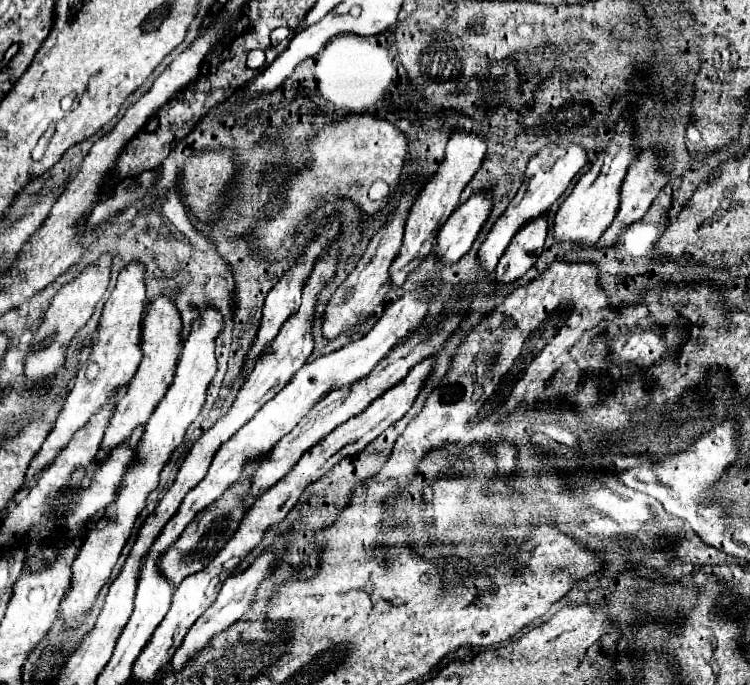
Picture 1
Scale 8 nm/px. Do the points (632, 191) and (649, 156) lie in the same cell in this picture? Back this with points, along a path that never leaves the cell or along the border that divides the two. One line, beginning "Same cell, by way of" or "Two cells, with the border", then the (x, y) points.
Same cell, by way of (642, 174)

